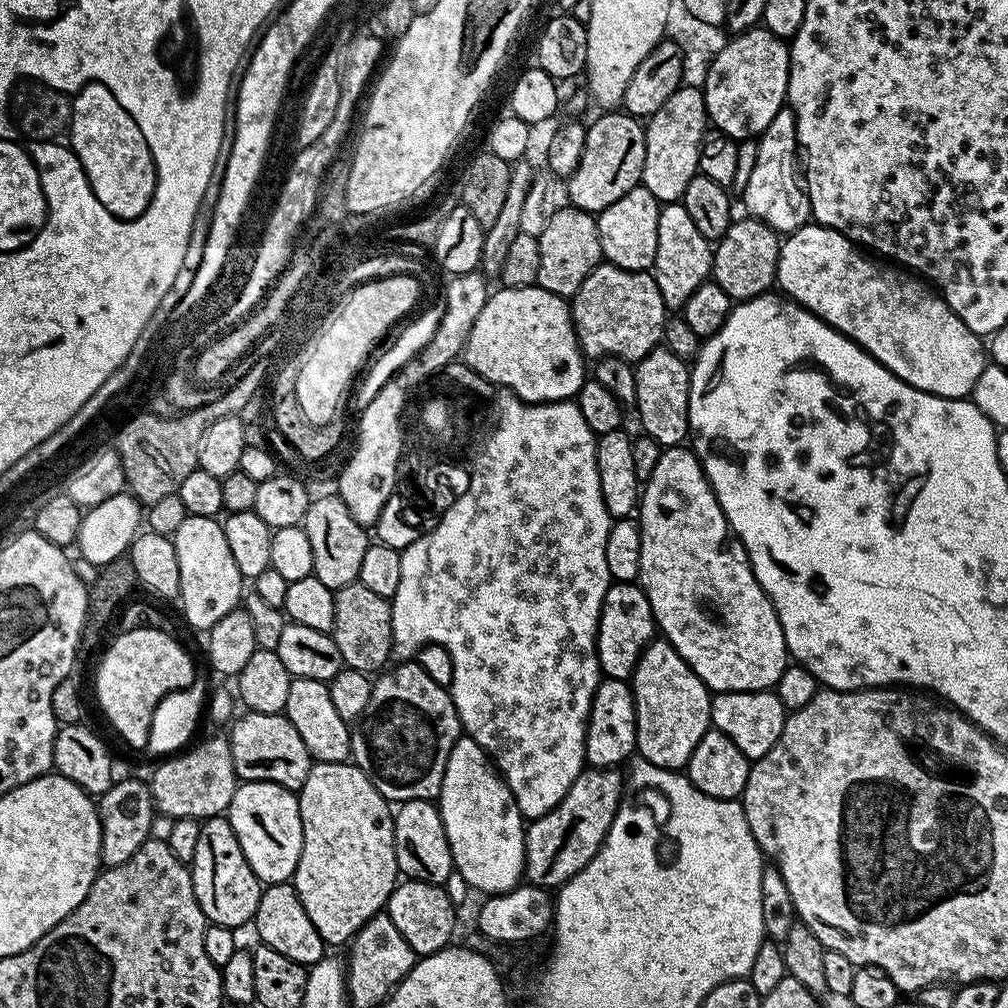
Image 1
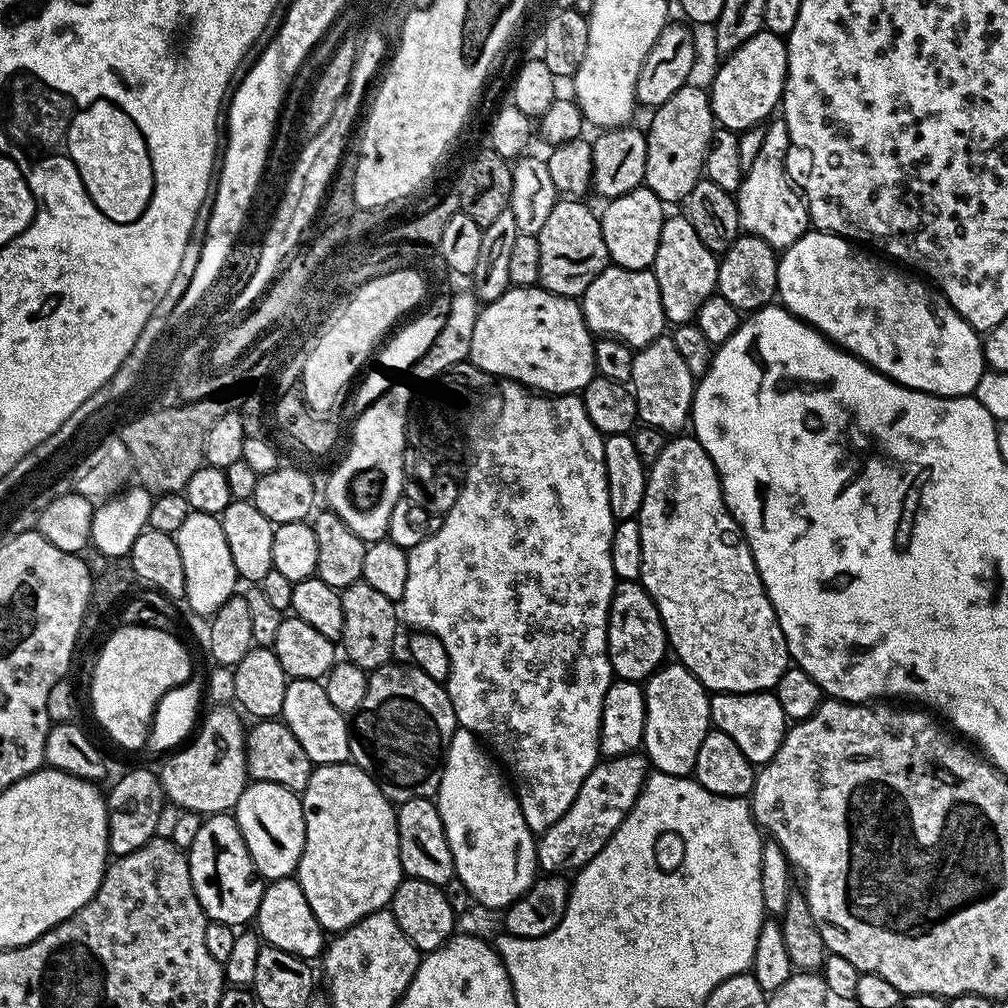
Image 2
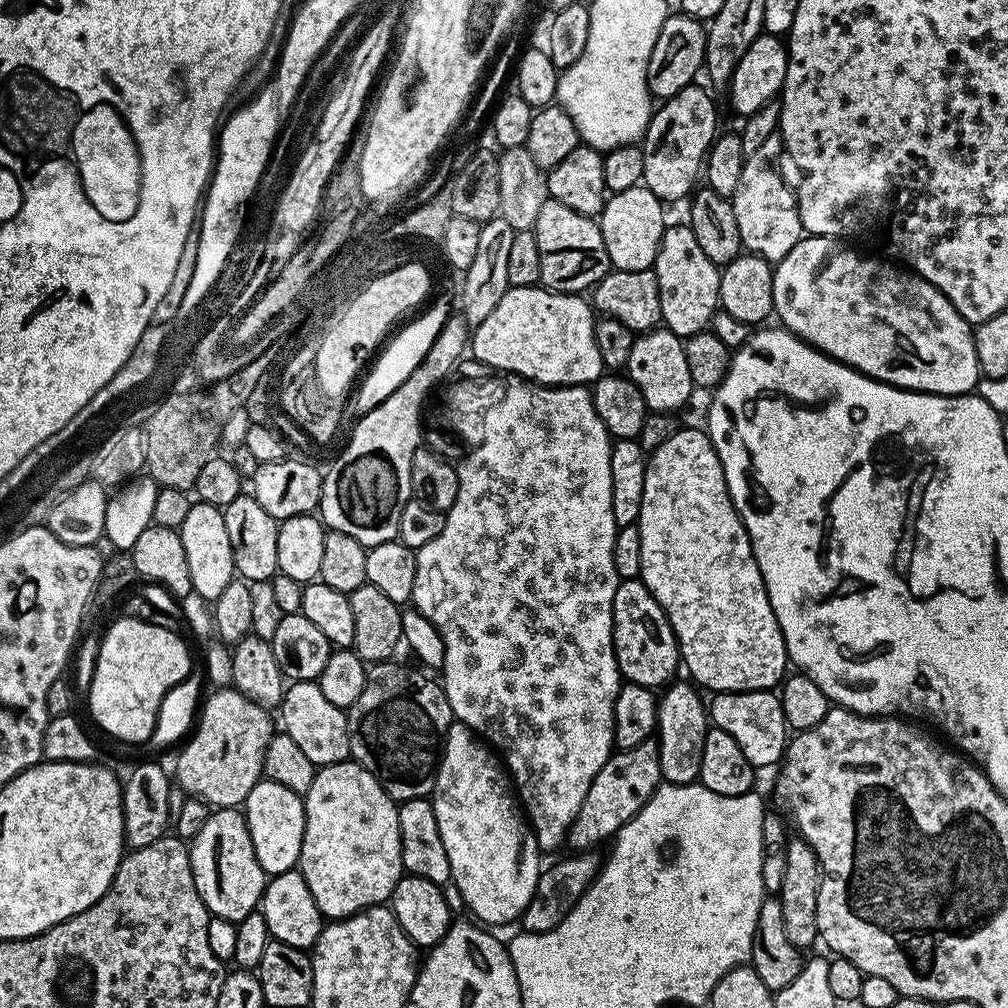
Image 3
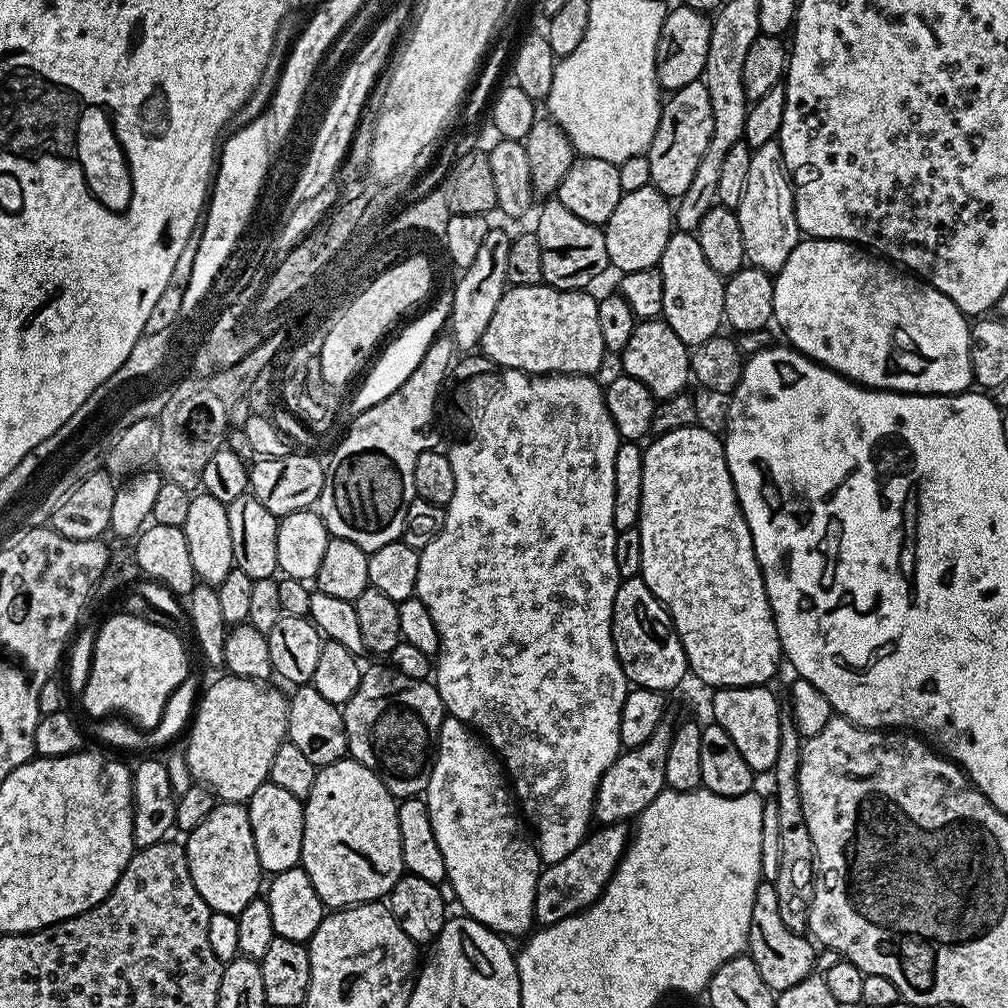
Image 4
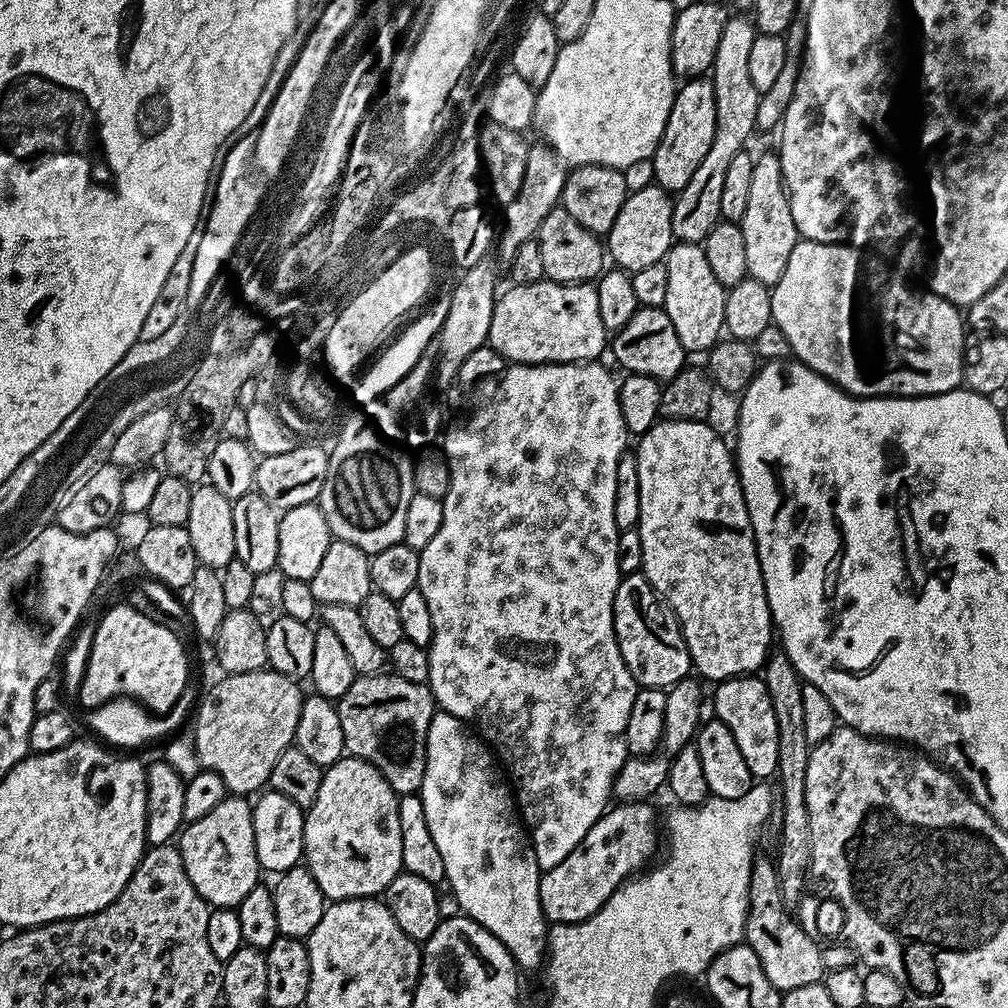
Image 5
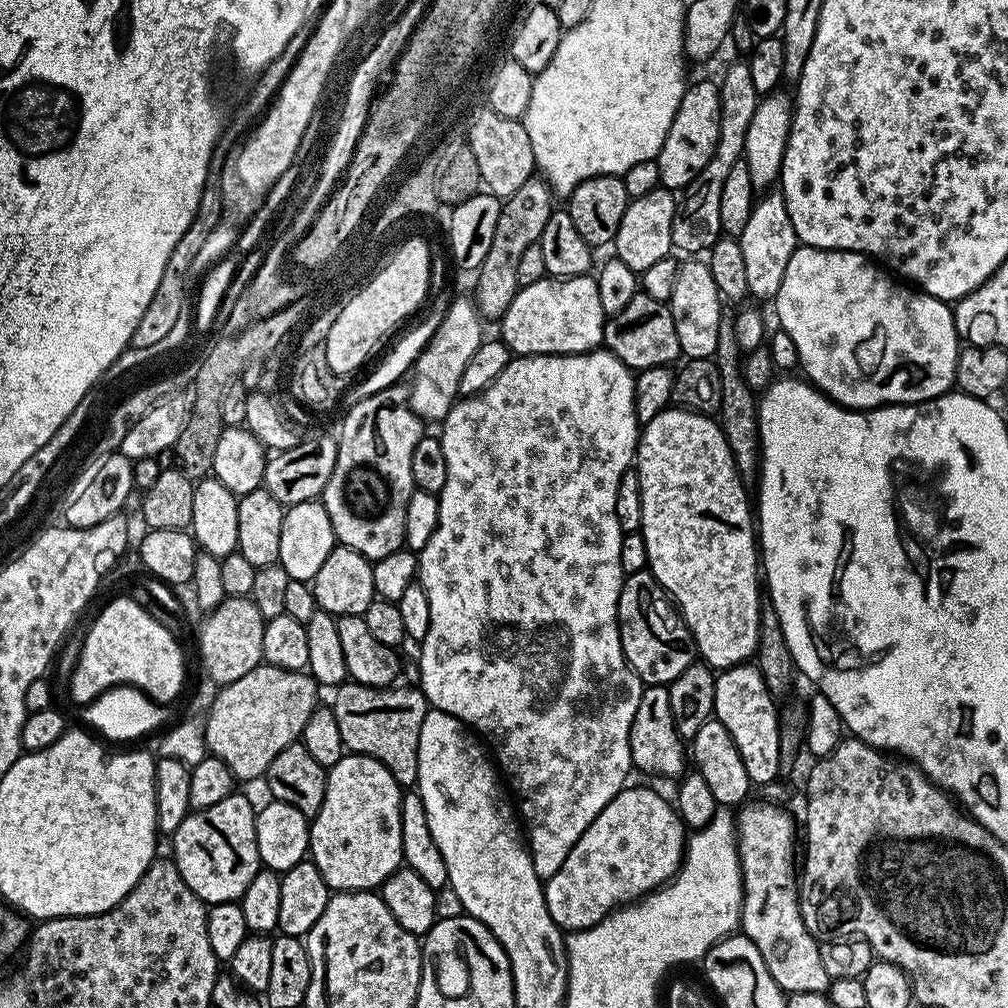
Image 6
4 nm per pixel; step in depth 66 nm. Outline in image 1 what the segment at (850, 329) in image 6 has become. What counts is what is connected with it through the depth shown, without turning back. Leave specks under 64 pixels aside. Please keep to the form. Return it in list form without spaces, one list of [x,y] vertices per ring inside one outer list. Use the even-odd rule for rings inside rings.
[[[809,222],[803,224],[797,232],[787,233],[783,237],[780,256],[777,258],[775,283],[788,299],[795,300],[806,311],[813,312],[831,328],[837,328],[843,336],[849,336],[857,346],[865,348],[878,363],[886,366],[886,370],[893,372],[902,382],[923,392],[944,396],[947,400],[967,397],[978,382],[978,374],[982,374],[986,367],[985,341],[971,332],[962,318],[954,314],[944,297],[933,291],[923,279],[891,263],[863,254],[868,255],[838,230]]]

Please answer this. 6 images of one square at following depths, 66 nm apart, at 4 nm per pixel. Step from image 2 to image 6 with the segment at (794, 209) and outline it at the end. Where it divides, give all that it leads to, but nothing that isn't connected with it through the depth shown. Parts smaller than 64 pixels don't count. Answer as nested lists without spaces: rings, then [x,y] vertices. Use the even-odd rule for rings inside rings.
[[[772,190],[757,199],[756,205],[752,207],[750,222],[746,222],[746,230],[742,230],[738,239],[746,261],[746,286],[749,293],[754,298],[756,296],[768,301],[775,299],[778,286],[782,286],[782,274],[786,274],[786,266],[798,247],[783,192]]]

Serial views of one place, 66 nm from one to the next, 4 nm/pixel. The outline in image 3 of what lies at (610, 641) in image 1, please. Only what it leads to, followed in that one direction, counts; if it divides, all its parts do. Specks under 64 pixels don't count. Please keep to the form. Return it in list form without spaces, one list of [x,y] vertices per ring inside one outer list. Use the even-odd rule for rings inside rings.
[[[621,580],[614,594],[614,606],[612,607],[612,651],[616,654],[617,666],[620,668],[621,677],[629,684],[637,684],[643,688],[660,690],[673,679],[676,667],[681,667],[680,647],[676,645],[676,635],[656,599],[650,594],[650,590],[644,581]]]

